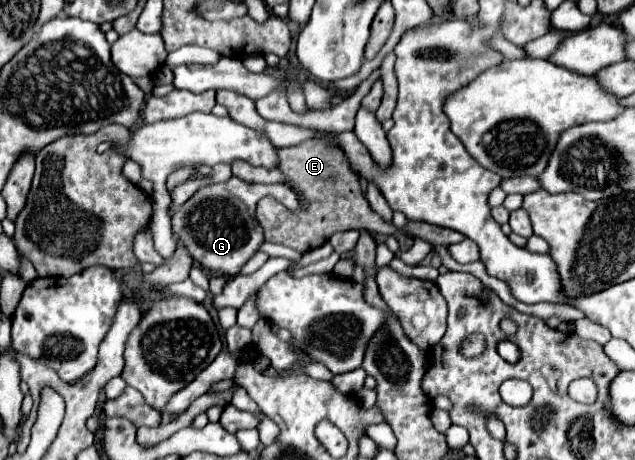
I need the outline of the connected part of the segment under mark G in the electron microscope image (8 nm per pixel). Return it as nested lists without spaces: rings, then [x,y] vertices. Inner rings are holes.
[[[232,176],[228,182],[198,190],[184,206],[180,206],[172,218],[172,232],[184,240],[192,258],[210,274],[238,276],[240,268],[264,242],[262,226],[256,220],[256,202],[268,194],[280,200],[288,210],[298,208],[298,200],[286,184],[248,184]]]

